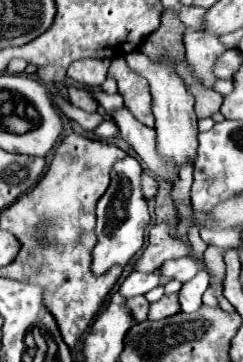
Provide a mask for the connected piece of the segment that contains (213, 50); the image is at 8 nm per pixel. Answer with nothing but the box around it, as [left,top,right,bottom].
[184,29,226,87]

